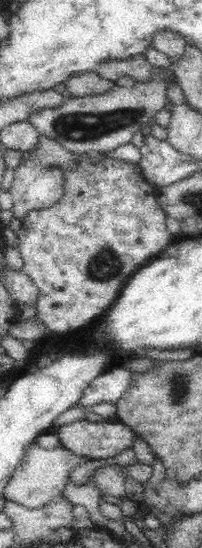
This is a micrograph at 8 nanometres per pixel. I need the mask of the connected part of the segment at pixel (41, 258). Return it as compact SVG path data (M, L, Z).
M86 151L86 155L78 155L78 169L74 173L66 175L66 185L64 185L64 196L56 205L34 209L22 220L18 237L18 251L24 261L23 272L32 280L32 283L38 288L37 311L32 318L37 319L42 325L45 325L51 333L72 333L88 323L98 321L106 313L114 300L119 297L120 291L126 285L127 281L144 267L148 261L156 259L168 245L172 244L174 235L166 228L167 215L160 207L157 200L158 190L150 185L139 173L137 163L118 163L118 161L104 161L100 153L96 151Z

